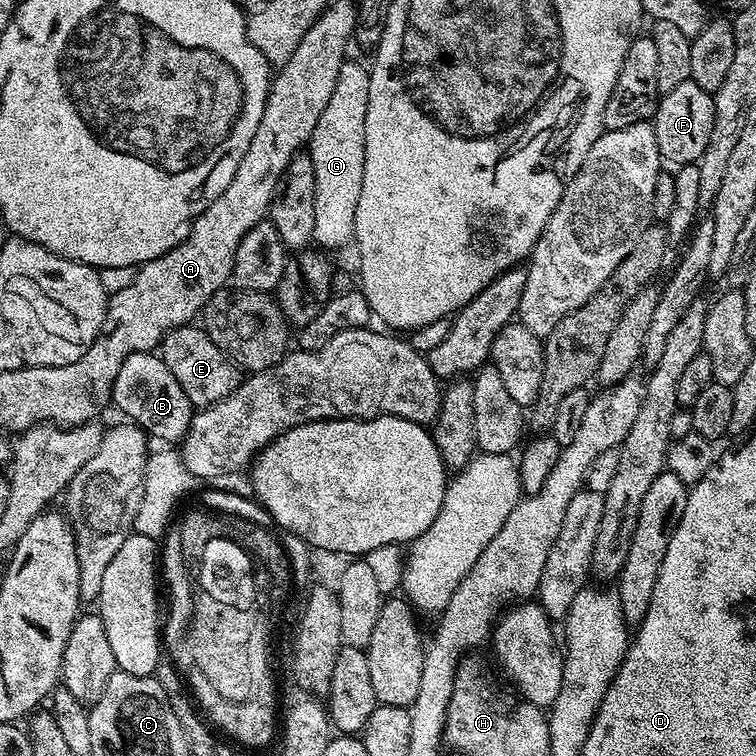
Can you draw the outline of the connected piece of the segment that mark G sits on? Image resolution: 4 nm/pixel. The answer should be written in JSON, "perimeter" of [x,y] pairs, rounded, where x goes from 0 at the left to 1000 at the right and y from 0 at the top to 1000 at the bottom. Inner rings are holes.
{"perimeter":[[[455,83],[452,93],[447,93],[447,110],[442,114],[442,124],[437,124],[437,136],[426,146],[426,156],[421,156],[421,167],[415,167],[415,177],[405,192],[415,222],[413,316],[429,331],[464,324],[471,310],[468,278],[474,278],[474,257],[479,257],[484,140],[489,130],[487,98],[483,86],[480,90],[476,85]]]}

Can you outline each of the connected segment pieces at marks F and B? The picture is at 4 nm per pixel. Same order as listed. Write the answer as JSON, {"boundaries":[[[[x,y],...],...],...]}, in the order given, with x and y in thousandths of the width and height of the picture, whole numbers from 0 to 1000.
{"boundaries":[[[[915,106],[902,108],[902,114],[892,114],[892,119],[877,123],[868,140],[868,151],[860,163],[865,172],[865,183],[870,188],[874,213],[889,216],[889,220],[918,217],[929,209],[929,198],[934,198],[934,188],[939,188],[939,177],[944,173],[943,123],[929,119]]],[[[205,464],[179,466],[161,479],[161,489],[148,507],[148,534],[164,549],[160,552],[181,561],[202,583],[217,582],[212,585],[222,590],[231,589],[231,582],[242,583],[257,549],[246,516],[235,511],[235,500],[225,495],[220,479]]]]}

